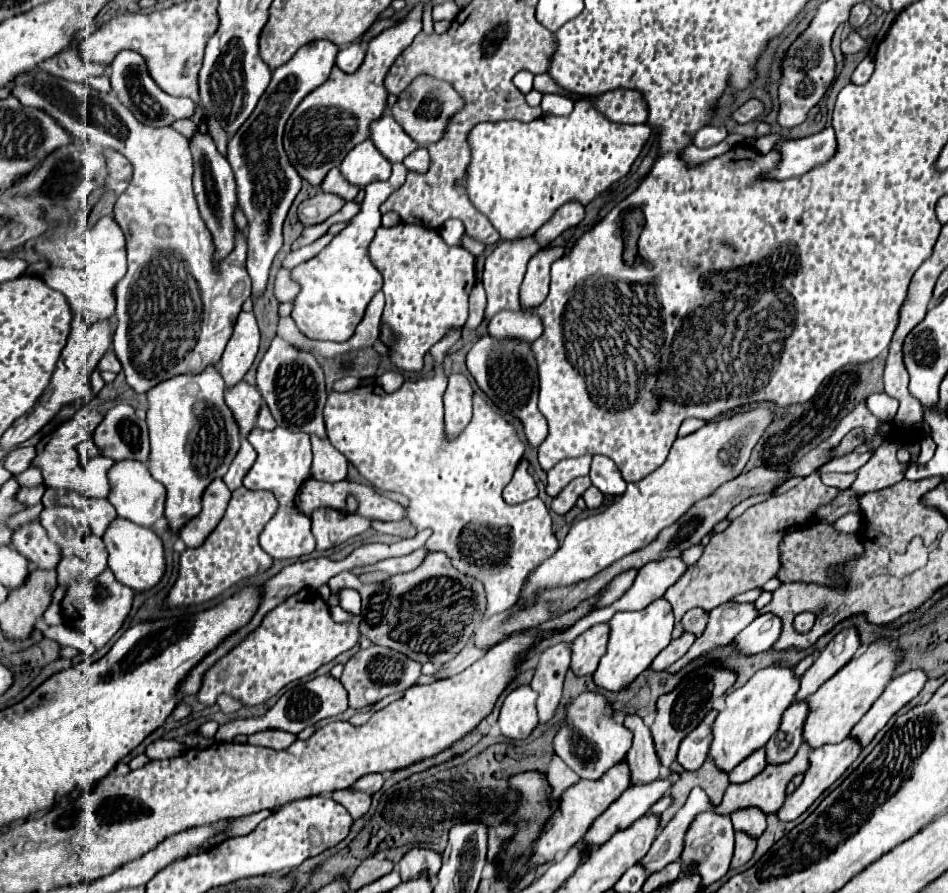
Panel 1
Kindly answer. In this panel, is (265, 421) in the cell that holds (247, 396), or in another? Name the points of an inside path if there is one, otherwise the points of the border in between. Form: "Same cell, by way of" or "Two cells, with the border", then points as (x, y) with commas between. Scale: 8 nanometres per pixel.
Two cells, with the border (255, 427), (258, 412), (260, 411), (260, 408), (262, 407), (263, 403)

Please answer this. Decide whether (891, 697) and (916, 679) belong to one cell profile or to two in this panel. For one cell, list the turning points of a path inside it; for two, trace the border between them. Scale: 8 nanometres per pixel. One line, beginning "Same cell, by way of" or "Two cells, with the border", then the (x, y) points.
Same cell, by way of (907, 693)

